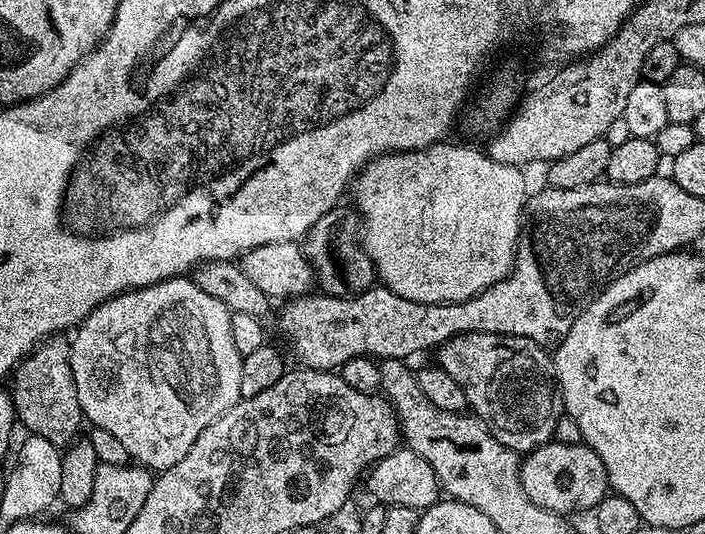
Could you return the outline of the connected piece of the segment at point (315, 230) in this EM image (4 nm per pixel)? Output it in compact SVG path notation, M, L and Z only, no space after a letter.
M337 206L322 214L302 238L305 256L312 261L313 273L329 296L360 296L377 283L376 268L370 262L362 243L362 221L351 207Z

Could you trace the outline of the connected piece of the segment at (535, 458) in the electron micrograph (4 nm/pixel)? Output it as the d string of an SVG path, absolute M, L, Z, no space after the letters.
M549 442L527 453L521 461L522 489L534 505L550 512L569 514L568 512L588 512L595 509L602 498L609 495L608 475L606 466L602 466L602 458L594 454L587 444L557 444Z

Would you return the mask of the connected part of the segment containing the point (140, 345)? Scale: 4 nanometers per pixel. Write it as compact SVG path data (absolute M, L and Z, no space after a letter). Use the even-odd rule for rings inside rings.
M187 275L174 276L171 280L163 280L148 288L122 292L107 300L105 304L99 304L85 320L80 321L74 332L76 337L73 335L70 340L72 377L85 421L89 425L106 430L109 434L114 434L114 438L118 438L118 442L122 442L122 446L126 446L129 457L137 465L143 466L153 473L165 472L167 468L174 466L174 462L182 462L182 458L186 458L190 446L194 446L198 434L202 434L202 430L206 430L206 426L210 426L210 422L214 422L222 414L226 414L226 410L230 410L242 398L240 387L242 386L244 357L238 354L238 350L234 350L234 341L230 335L231 317L232 312L226 305L218 302L218 298L210 298L210 294L206 294L206 290L202 290Z

